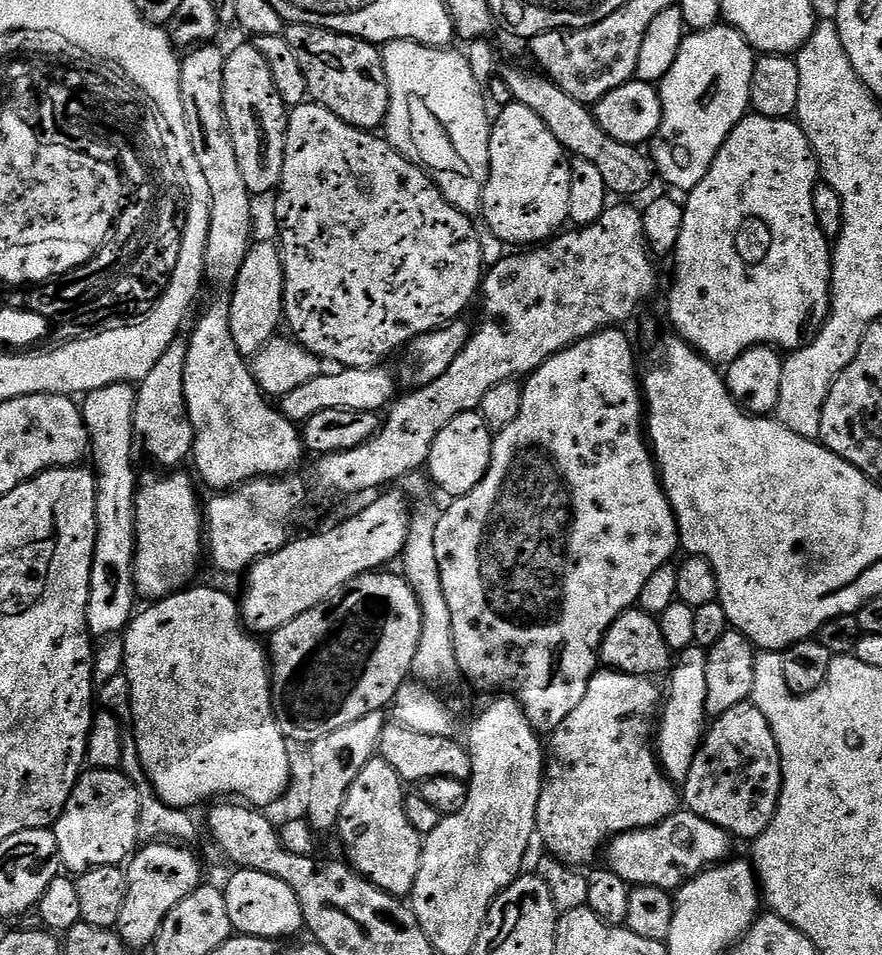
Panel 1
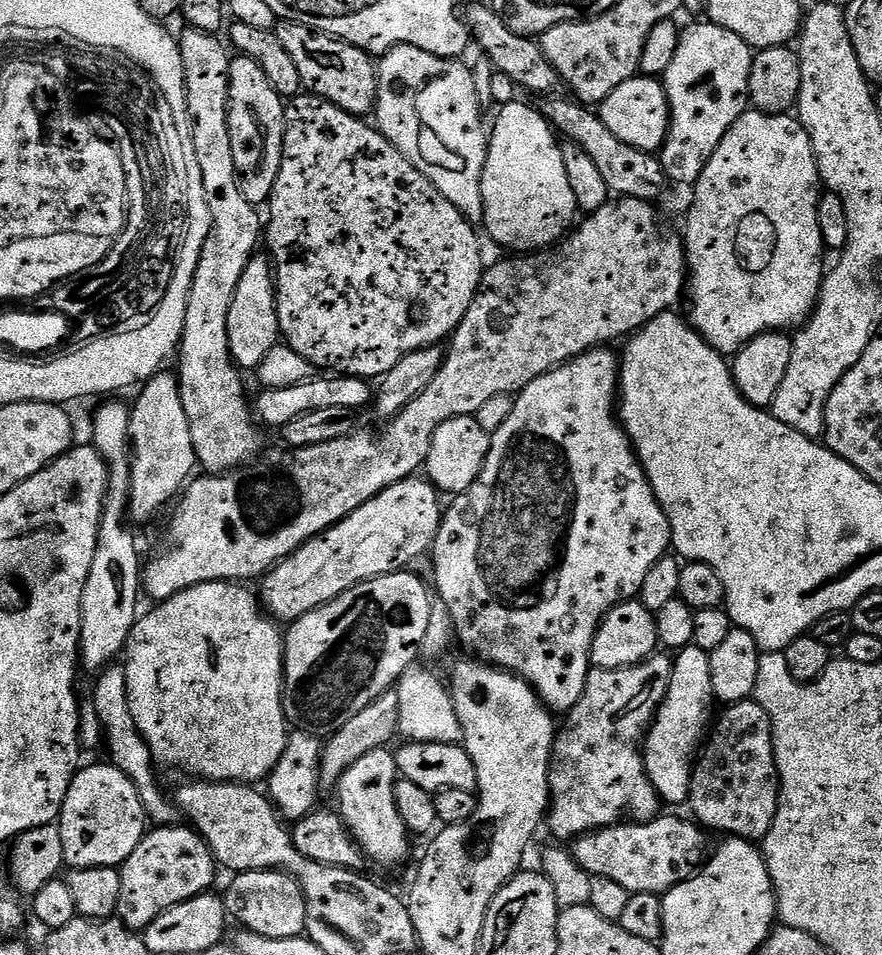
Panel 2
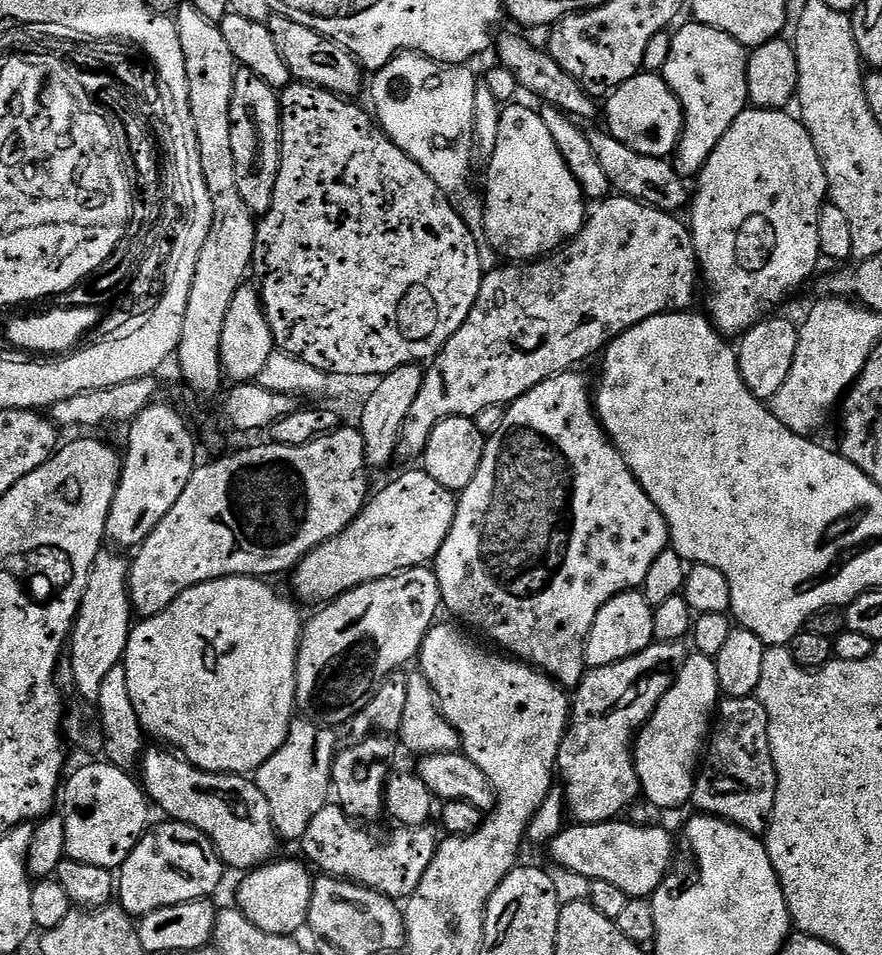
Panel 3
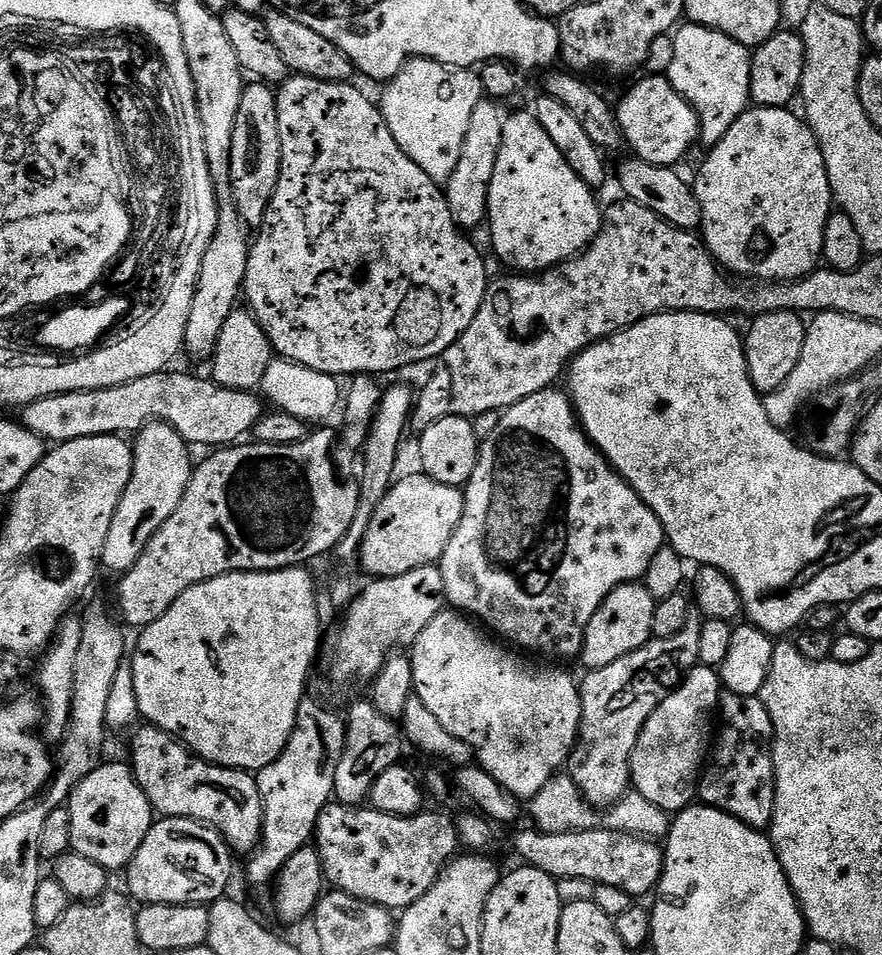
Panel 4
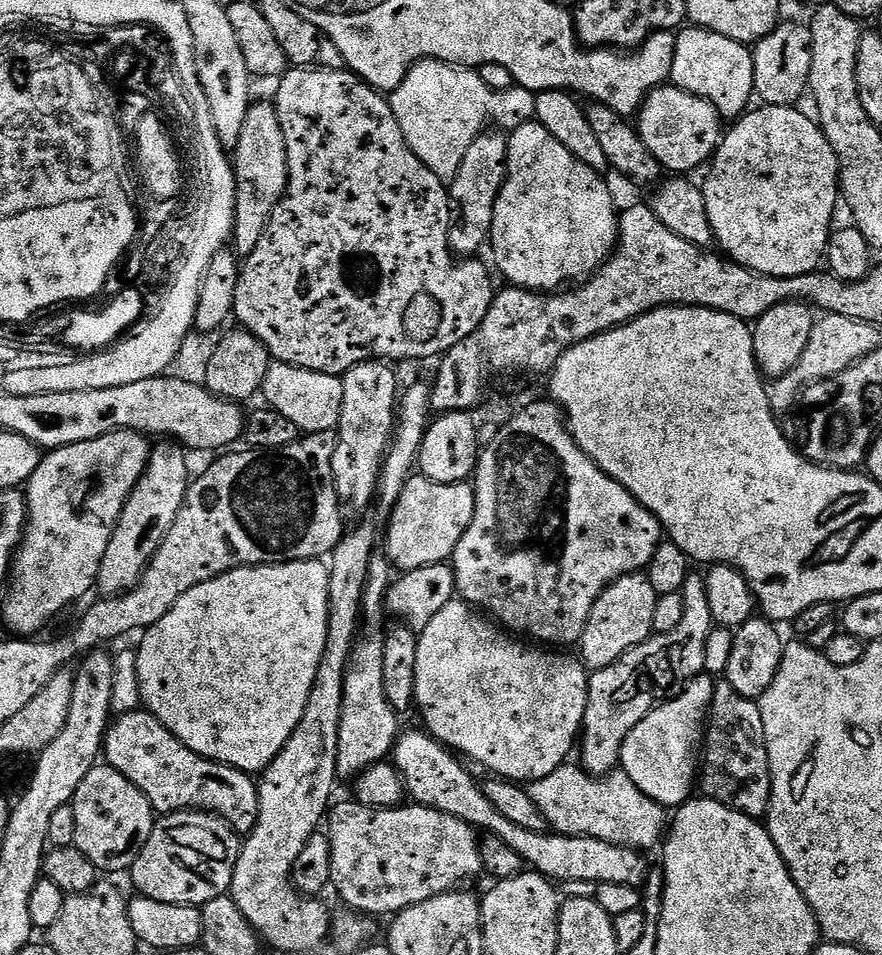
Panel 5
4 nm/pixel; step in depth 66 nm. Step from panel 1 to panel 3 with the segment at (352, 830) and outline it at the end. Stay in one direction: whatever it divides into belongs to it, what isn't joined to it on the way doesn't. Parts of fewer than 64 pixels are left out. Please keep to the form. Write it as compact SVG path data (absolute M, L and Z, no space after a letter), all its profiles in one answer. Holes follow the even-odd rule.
M373 734L357 739L352 742L356 744L349 748L341 747L337 751L336 760L332 764L332 792L335 803L348 816L368 821L384 812L384 787L393 767L392 755L398 751L397 745L392 745L388 740L391 739L387 735Z

